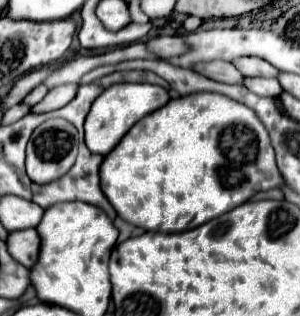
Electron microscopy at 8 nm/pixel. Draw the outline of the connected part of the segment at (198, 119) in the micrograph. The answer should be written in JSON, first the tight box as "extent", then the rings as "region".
{"extent":[101,92,281,232],"region":[[[217,92],[179,96],[149,116],[143,116],[101,164],[101,190],[119,216],[153,232],[185,232],[197,228],[247,202],[253,194],[279,186],[281,174],[275,166],[275,152],[265,126],[251,108]]]}

